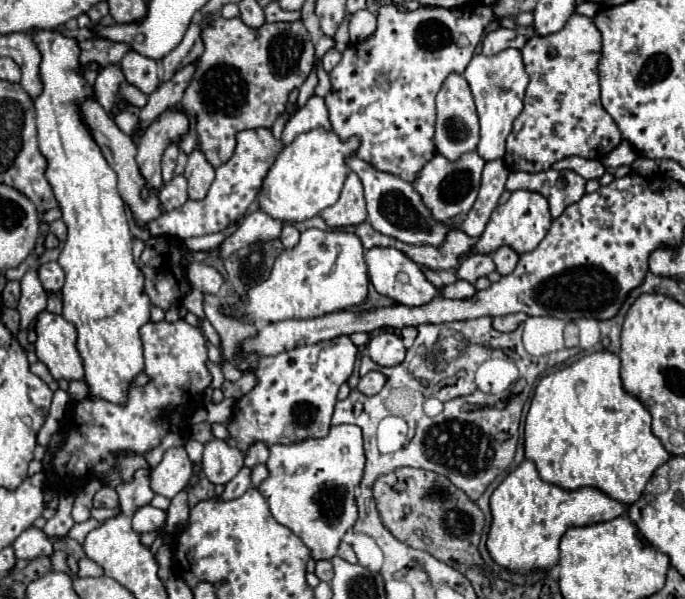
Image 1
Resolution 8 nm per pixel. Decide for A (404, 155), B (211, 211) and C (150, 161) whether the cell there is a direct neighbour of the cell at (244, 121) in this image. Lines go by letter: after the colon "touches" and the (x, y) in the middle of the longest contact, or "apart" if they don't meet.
A: apart
B: touches (236, 141)
C: touches (187, 119)

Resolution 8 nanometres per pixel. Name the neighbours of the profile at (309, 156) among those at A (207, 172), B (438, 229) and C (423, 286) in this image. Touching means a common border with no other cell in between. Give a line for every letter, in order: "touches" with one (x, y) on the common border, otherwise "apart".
A: apart
B: touches (346, 159)
C: apart

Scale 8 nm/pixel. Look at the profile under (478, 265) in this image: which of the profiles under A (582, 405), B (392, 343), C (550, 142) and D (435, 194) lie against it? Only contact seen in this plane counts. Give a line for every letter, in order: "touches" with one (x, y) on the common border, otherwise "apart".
A: apart
B: apart
C: apart
D: apart

